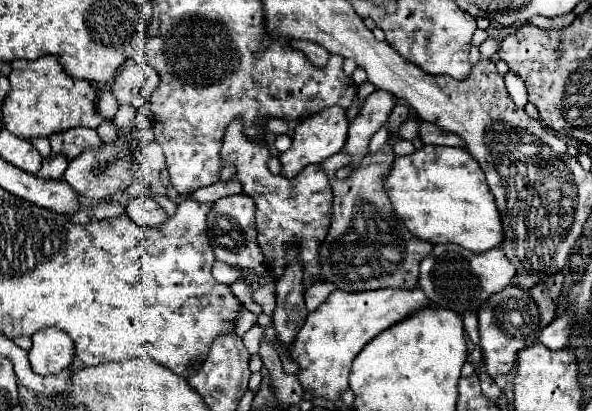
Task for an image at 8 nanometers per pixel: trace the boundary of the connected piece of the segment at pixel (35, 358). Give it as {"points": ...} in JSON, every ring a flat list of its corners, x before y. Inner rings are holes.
{"points":[[44,328,32,334,28,358,36,374,60,374,74,362,74,344,66,332,58,328]]}

